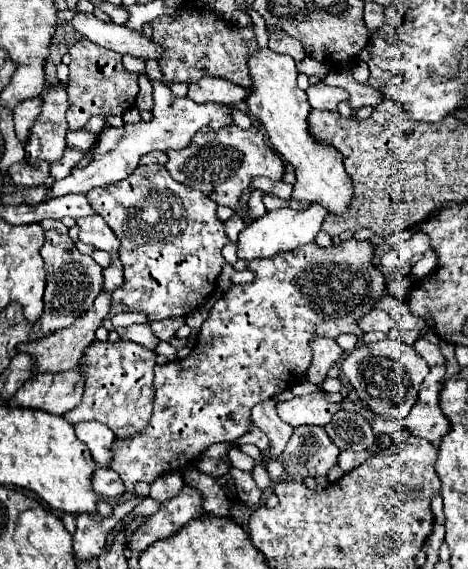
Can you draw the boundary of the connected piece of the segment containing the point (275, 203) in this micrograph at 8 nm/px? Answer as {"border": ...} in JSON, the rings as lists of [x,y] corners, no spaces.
{"border":[[[265,194],[263,204],[265,204],[265,208],[267,208],[267,210],[279,210],[279,208],[305,210],[305,206],[307,206],[307,202],[297,202],[297,200],[293,200],[293,198],[283,200],[283,198],[277,198],[277,196],[271,196],[271,194]]]}

